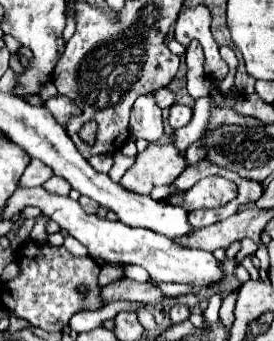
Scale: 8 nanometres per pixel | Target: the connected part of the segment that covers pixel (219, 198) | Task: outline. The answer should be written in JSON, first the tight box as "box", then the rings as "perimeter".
{"box":[169,176,237,212],"perimeter":[[[215,176],[215,178],[203,178],[203,182],[197,182],[197,186],[193,186],[191,190],[169,198],[169,202],[183,206],[191,212],[197,208],[221,208],[235,196],[237,196],[235,184],[227,178]]]}

